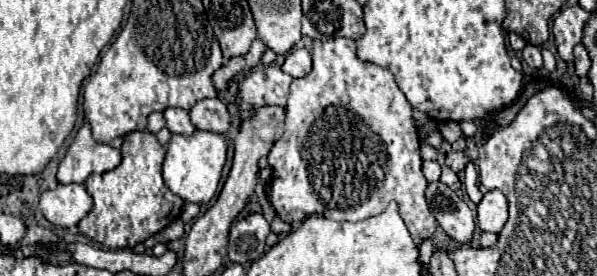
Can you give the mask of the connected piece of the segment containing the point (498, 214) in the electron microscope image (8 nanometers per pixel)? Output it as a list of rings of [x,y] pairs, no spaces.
[[[490,190],[478,204],[478,226],[482,232],[498,234],[508,220],[508,200],[500,190]]]

